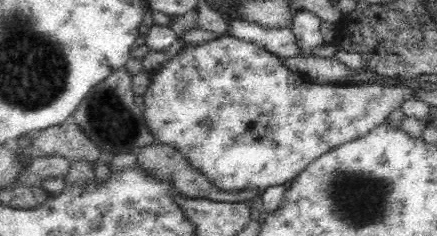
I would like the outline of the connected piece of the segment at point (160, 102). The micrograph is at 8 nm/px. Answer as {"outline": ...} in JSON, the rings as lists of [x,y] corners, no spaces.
{"outline":[[[223,36],[217,37],[215,39],[209,40],[207,42],[202,43],[201,45],[196,46],[182,46],[181,49],[177,52],[177,55],[173,55],[173,57],[169,58],[169,61],[161,62],[161,67],[150,73],[151,83],[148,86],[148,89],[143,93],[143,106],[142,106],[142,115],[144,118],[144,123],[146,129],[149,130],[149,134],[153,136],[154,141],[160,143],[160,145],[167,145],[172,149],[175,149],[186,161],[188,161],[189,166],[193,166],[197,172],[201,172],[213,186],[217,187],[217,189],[221,191],[227,192],[242,192],[243,190],[255,190],[255,191],[264,191],[268,187],[273,187],[276,185],[285,185],[289,186],[292,181],[301,173],[309,164],[313,163],[313,161],[317,161],[321,155],[325,155],[325,153],[329,153],[329,151],[333,151],[333,149],[337,149],[337,147],[341,147],[341,145],[345,145],[345,143],[351,143],[351,141],[355,141],[355,139],[361,139],[366,133],[369,133],[373,129],[377,129],[379,125],[383,125],[385,120],[395,112],[401,105],[404,103],[405,99],[409,99],[409,95],[413,96],[412,89],[413,84],[410,84],[410,87],[382,87],[382,85],[369,85],[369,87],[332,87],[331,85],[318,85],[317,82],[308,81],[305,77],[301,75],[295,74],[288,67],[285,67],[282,64],[282,61],[273,56],[273,54],[266,52],[265,49],[253,44],[253,42],[241,41],[237,39],[235,36]]]}

